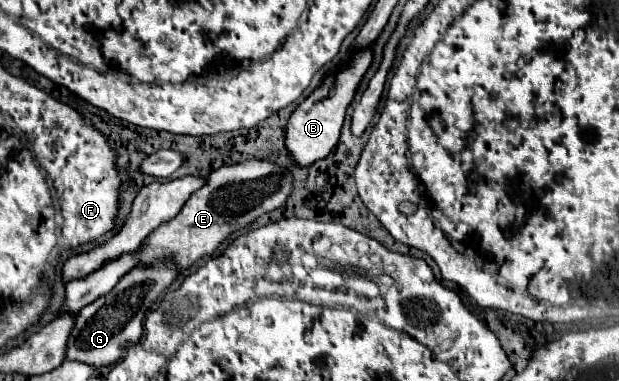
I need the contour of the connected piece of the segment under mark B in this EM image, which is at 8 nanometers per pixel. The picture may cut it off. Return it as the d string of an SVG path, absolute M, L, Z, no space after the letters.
M367 48L359 54L355 54L347 66L337 70L335 72L337 76L335 74L327 76L321 82L321 86L295 108L295 112L291 114L291 118L287 122L287 130L285 130L285 150L297 166L305 168L305 166L313 164L315 160L325 158L331 152L331 148L337 144L341 126L345 120L345 110L351 104L357 84L361 82L363 74L367 72L369 66L371 66L371 50Z

